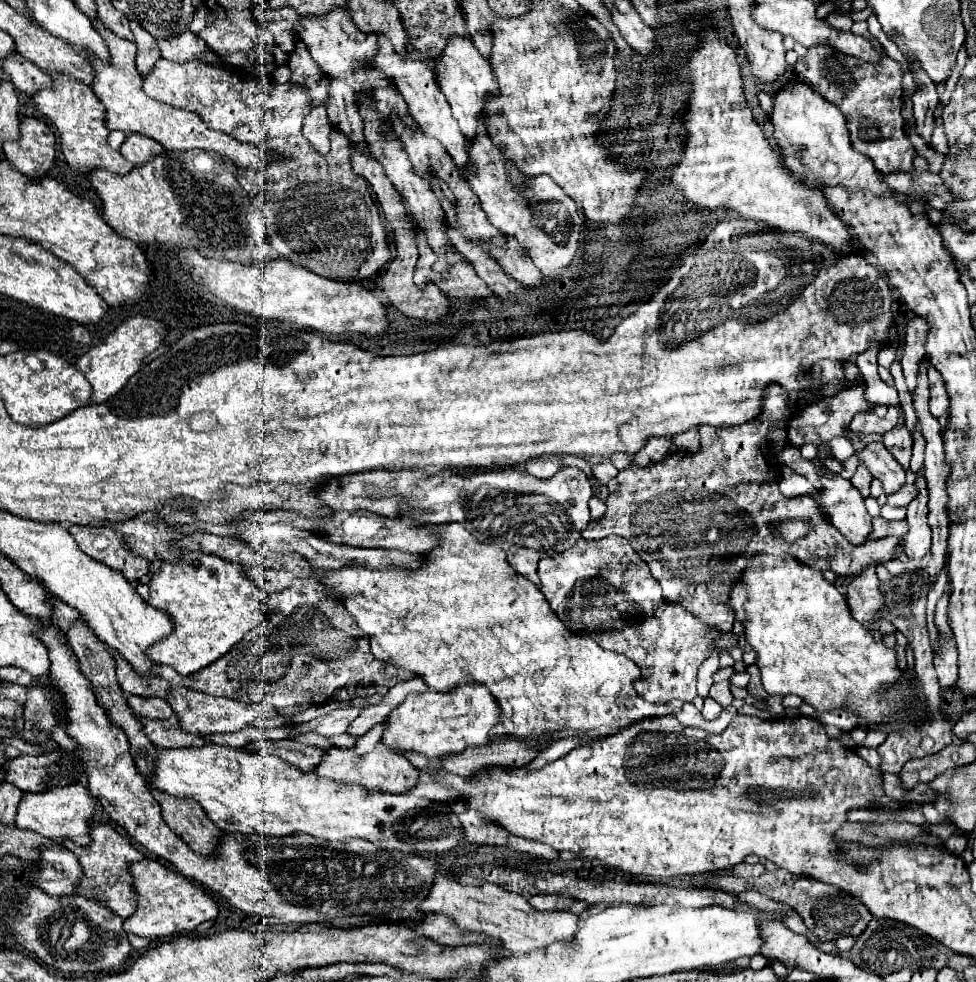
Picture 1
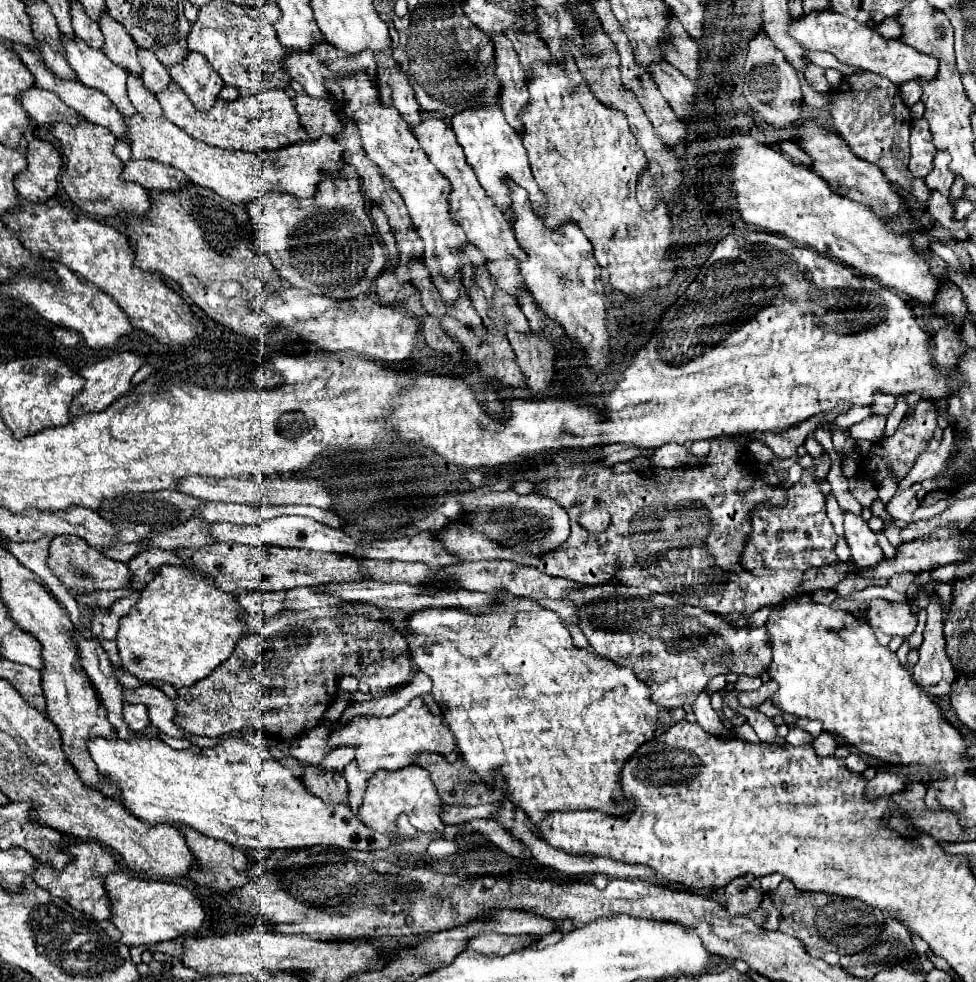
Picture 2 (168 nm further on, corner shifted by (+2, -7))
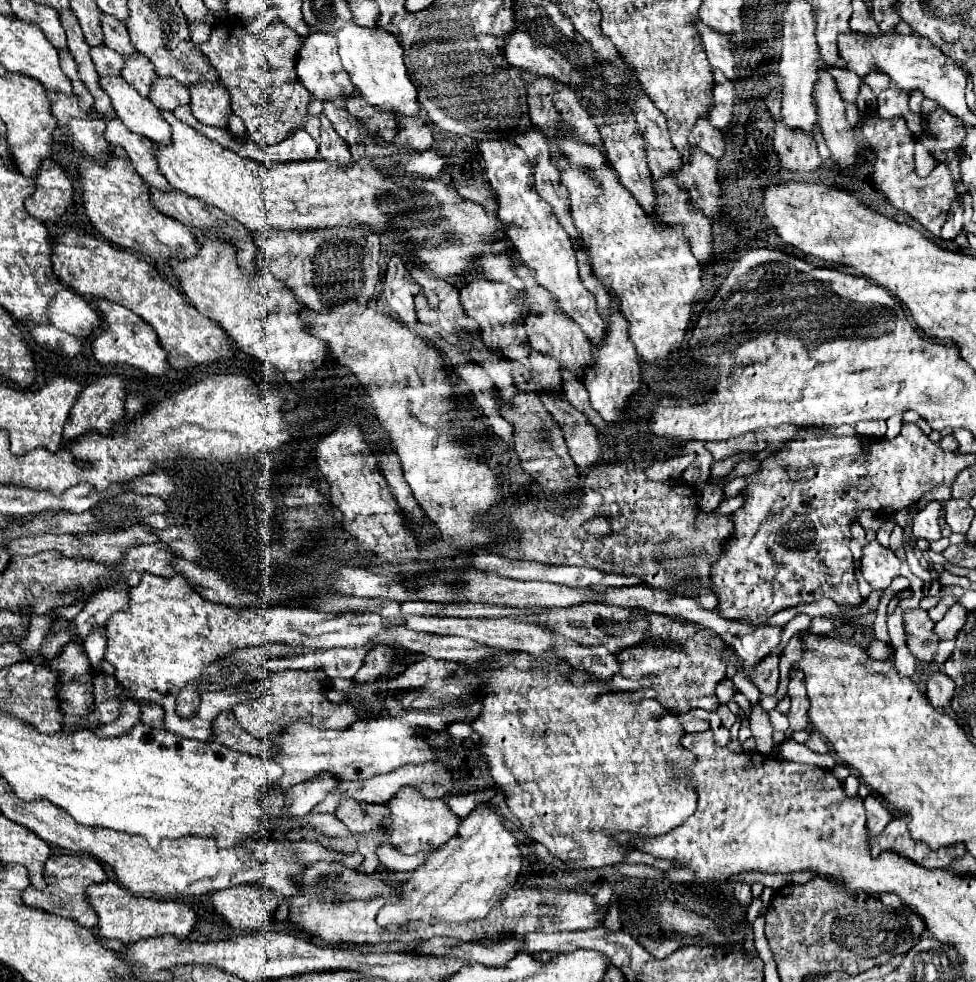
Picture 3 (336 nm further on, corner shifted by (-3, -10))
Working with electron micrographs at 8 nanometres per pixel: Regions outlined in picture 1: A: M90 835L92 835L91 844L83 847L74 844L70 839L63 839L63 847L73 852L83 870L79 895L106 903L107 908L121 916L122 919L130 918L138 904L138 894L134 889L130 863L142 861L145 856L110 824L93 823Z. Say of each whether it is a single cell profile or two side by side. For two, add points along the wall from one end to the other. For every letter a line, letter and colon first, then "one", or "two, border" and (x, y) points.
A: one

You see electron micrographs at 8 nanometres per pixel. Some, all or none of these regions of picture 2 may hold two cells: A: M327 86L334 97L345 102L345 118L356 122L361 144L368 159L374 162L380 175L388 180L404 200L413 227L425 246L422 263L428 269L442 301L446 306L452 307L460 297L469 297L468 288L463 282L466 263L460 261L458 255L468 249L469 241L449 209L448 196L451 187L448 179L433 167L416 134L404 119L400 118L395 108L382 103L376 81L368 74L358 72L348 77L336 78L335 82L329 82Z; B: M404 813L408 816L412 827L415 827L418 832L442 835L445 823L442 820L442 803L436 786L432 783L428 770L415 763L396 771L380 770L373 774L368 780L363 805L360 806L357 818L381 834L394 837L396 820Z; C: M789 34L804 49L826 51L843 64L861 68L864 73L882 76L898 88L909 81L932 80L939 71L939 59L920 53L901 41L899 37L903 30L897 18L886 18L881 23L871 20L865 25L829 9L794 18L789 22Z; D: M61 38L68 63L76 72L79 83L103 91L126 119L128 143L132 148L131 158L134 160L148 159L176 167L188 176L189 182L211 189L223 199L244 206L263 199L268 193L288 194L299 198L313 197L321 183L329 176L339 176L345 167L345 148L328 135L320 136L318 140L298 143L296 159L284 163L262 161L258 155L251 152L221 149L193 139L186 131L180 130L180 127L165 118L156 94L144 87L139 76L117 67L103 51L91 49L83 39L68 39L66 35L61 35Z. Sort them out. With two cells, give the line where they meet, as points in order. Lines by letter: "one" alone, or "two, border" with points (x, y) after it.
A: one
B: one
C: two, border (868, 25), (885, 37), (898, 38)
D: two, border (129, 73), (126, 78), (126, 93), (136, 112), (126, 119)

